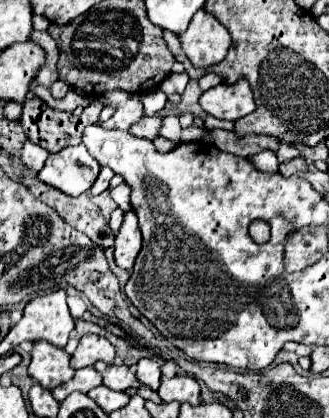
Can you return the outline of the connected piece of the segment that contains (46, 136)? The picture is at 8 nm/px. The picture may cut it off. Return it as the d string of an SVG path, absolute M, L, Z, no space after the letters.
M31 98L25 102L23 106L23 116L21 116L21 126L23 130L27 132L27 138L35 144L41 144L47 152L55 154L59 152L61 148L67 148L67 146L73 146L73 144L81 144L81 136L83 136L83 130L91 124L97 124L99 122L99 112L101 112L103 104L93 100L91 106L87 106L83 110L81 116L73 116L71 112L59 112L59 110L51 110L47 104L43 104L39 98Z

